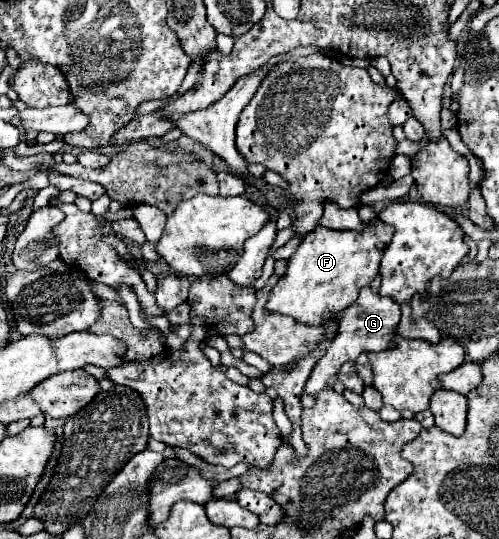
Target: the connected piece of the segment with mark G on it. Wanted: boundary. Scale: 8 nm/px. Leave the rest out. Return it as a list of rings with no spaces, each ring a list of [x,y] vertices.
[[[376,278],[368,286],[364,286],[360,290],[358,300],[344,310],[344,314],[340,316],[340,322],[338,322],[336,336],[332,338],[332,344],[326,348],[324,356],[314,366],[312,376],[306,382],[304,392],[314,394],[316,390],[322,390],[322,386],[334,384],[340,366],[348,360],[358,358],[362,352],[380,352],[380,350],[394,348],[394,344],[396,344],[394,334],[396,334],[396,328],[400,324],[400,304],[396,304],[392,298],[380,296],[378,288],[380,288],[380,280]]]

